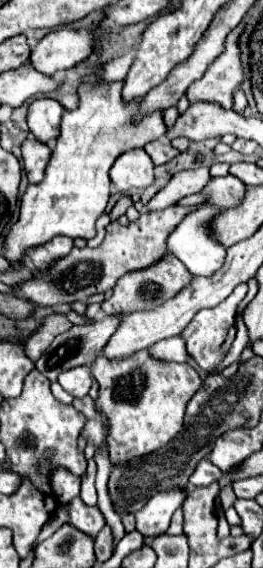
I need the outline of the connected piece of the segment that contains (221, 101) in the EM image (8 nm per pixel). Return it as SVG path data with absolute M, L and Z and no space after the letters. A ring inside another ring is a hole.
M246 18L226 38L226 50L210 64L204 78L190 84L186 92L186 98L190 104L212 102L224 110L232 108L232 94L244 78L244 70L240 62L240 48L238 48L238 40L240 40L240 34L244 32L244 26L246 26Z

